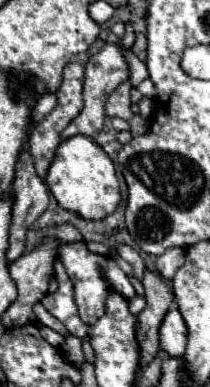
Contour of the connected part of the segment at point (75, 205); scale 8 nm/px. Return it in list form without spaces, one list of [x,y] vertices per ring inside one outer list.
[[[74,135],[60,143],[44,181],[60,207],[78,213],[82,219],[104,219],[114,213],[120,203],[120,187],[114,163],[106,151],[86,135]]]

